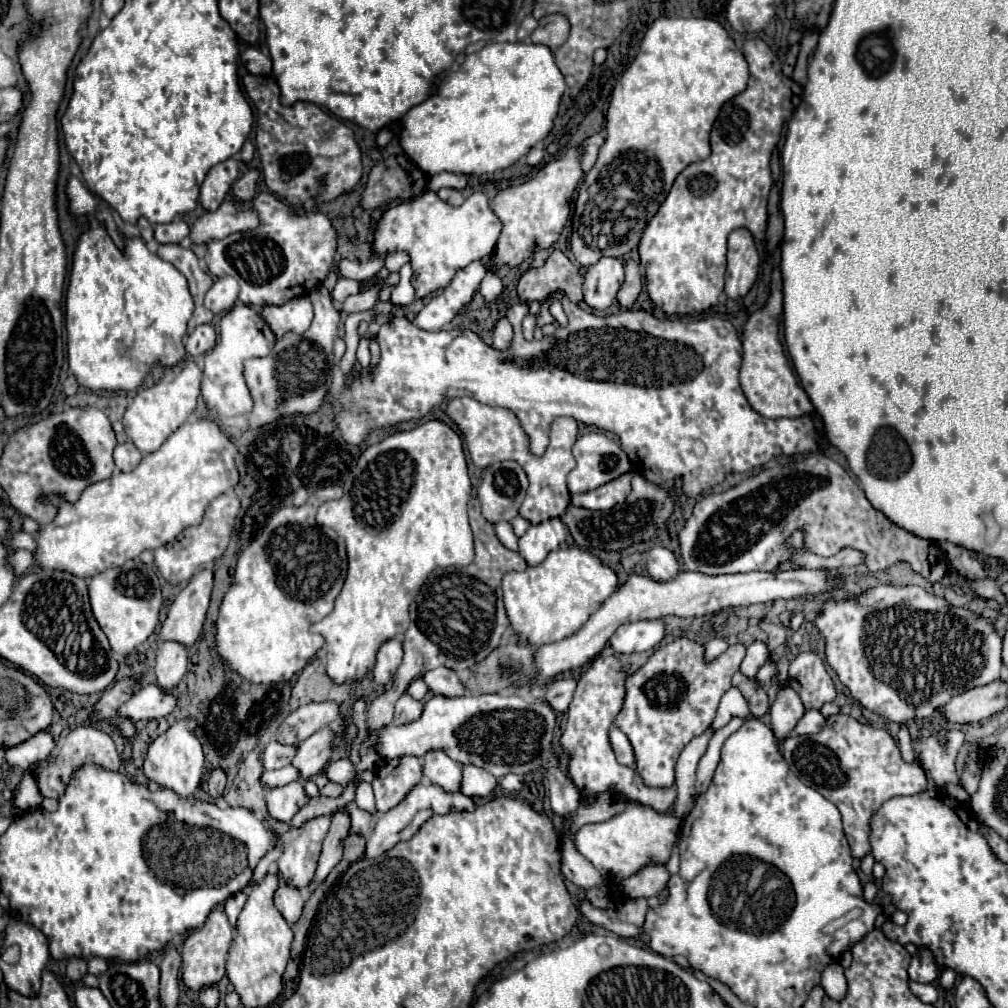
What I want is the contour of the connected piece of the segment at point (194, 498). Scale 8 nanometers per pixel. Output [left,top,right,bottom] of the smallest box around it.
[35,418,239,578]

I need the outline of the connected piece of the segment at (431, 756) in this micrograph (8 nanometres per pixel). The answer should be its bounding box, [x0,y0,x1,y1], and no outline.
[423,750,461,792]

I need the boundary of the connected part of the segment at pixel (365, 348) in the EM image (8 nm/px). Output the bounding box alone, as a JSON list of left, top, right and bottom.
[357,338,369,370]

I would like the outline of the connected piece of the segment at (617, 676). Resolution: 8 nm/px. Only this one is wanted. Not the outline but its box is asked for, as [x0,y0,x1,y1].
[559,656,677,814]

